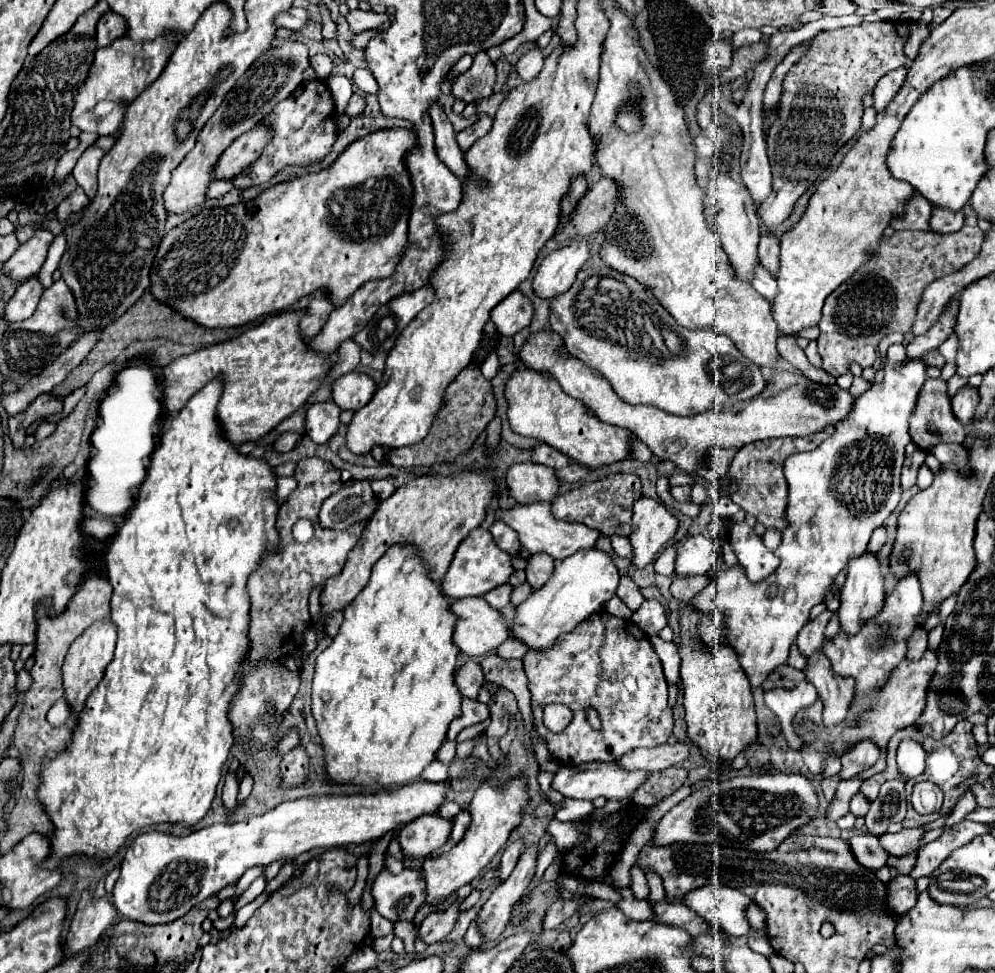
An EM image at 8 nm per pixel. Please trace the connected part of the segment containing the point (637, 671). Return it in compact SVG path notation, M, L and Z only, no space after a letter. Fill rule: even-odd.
M606 611L592 615L580 627L570 631L552 651L546 651L544 655L526 653L524 669L528 675L528 689L532 695L532 713L534 713L534 725L538 735L546 741L546 747L554 761L560 765L580 765L590 761L616 761L624 751L632 751L636 747L658 747L666 743L666 739L672 735L674 719L672 709L668 707L668 685L662 673L662 663L648 639L646 633L642 633L630 619L618 619ZM548 703L564 703L574 711L572 723L560 733L554 735L542 725L542 707ZM594 707L600 717L600 729L592 729L588 721L584 719L584 709Z

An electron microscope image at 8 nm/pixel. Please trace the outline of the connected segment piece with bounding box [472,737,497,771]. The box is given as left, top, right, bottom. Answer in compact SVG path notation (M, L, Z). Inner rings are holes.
M486 737L481 738L481 740L477 743L475 748L473 749L472 754L475 757L480 758L491 770L494 771L496 769L497 763L493 760L493 758L489 754Z

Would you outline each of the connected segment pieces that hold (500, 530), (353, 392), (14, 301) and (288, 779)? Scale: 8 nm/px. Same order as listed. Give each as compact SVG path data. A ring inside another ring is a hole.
M496 521L496 523L490 527L490 533L492 533L492 537L494 537L494 543L496 543L502 551L506 551L506 553L510 553L510 555L520 553L522 545L520 545L520 541L518 541L518 535L516 535L506 523Z
M352 371L334 381L332 401L340 409L358 411L372 399L374 393L376 393L376 383L366 373Z
M32 277L32 279L28 279L28 281L24 281L22 285L18 285L16 293L12 295L12 299L10 299L10 301L6 303L6 307L4 307L2 319L4 319L8 325L10 325L10 323L16 323L16 321L28 319L28 317L34 313L36 303L38 303L42 291L44 291L44 289L42 289L42 285L38 283L36 277Z
M298 745L296 749L288 751L282 759L282 775L284 775L284 785L294 787L306 781L308 775L308 755L306 751Z

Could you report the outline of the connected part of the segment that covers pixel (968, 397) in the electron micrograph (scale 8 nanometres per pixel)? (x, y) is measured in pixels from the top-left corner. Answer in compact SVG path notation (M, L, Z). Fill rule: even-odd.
M962 387L960 393L952 397L952 413L956 415L956 419L960 419L962 425L968 425L968 421L974 417L978 401L978 391L972 387Z

